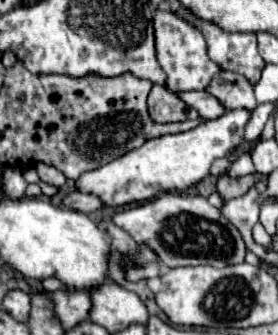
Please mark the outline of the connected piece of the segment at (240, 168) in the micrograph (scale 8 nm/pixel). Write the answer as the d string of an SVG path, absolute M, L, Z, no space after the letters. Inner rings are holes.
M242 154L234 164L232 164L232 168L230 168L230 176L232 178L238 178L238 176L248 176L248 174L252 174L254 172L254 164L252 164L252 158L250 158L250 154Z

